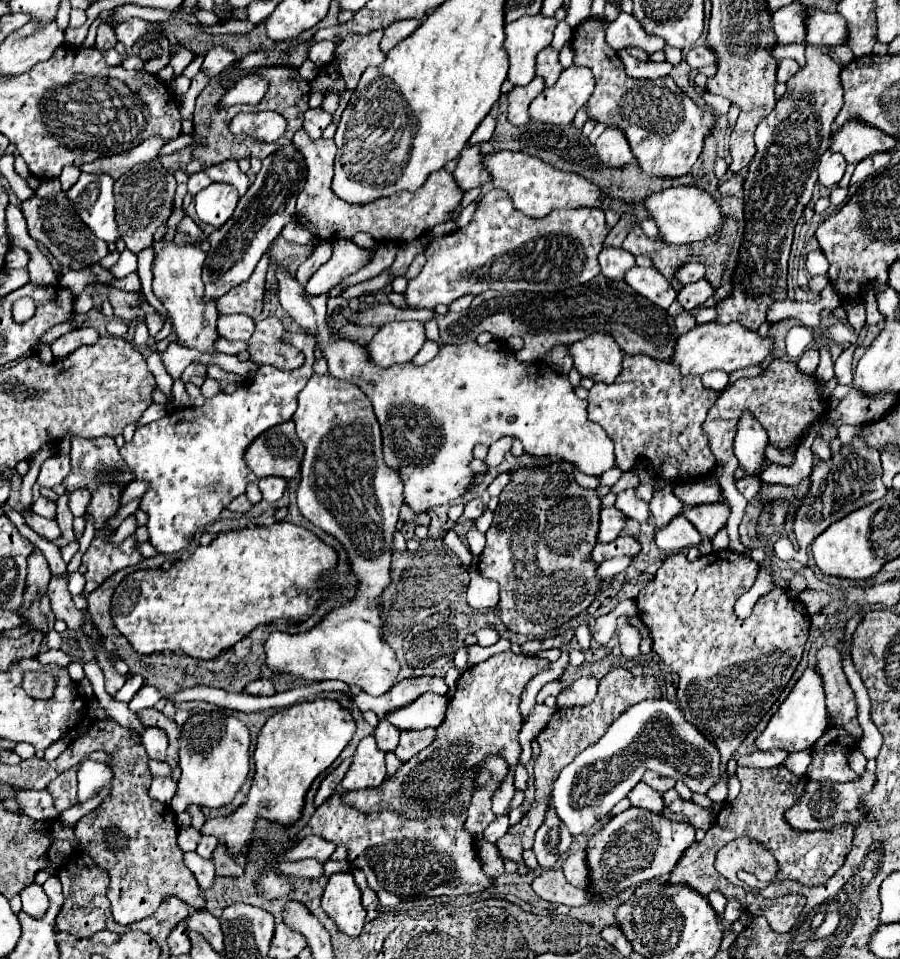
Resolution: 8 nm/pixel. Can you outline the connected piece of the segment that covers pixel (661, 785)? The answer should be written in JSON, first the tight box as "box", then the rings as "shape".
{"box":[643,772,675,792],"shape":[[[645,772],[643,774],[643,782],[645,784],[649,784],[651,788],[655,788],[657,792],[667,792],[667,790],[671,790],[673,786],[675,786],[675,780],[671,780],[671,778],[667,778],[667,776],[659,776],[657,772]]]}

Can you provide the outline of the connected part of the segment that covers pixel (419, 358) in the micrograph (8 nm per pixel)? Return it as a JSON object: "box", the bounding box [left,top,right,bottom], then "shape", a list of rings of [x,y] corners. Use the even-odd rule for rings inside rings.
{"box":[412,340,439,365],"shape":[[[427,340],[421,350],[414,356],[412,363],[423,365],[431,361],[439,352],[439,345],[431,340]]]}

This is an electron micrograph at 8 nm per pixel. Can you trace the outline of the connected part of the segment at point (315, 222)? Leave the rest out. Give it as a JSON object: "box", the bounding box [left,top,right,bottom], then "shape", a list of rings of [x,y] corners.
{"box":[293,130,463,242],"shape":[[[303,130],[295,132],[293,146],[301,152],[307,164],[307,182],[303,192],[297,198],[297,220],[301,226],[311,230],[313,234],[325,232],[325,240],[341,240],[353,238],[355,232],[367,232],[379,242],[405,242],[419,238],[429,232],[433,226],[445,222],[447,214],[461,202],[463,194],[459,192],[453,176],[447,170],[437,170],[429,174],[427,182],[415,192],[399,192],[389,198],[377,198],[369,204],[349,204],[343,202],[331,188],[333,182],[333,164],[337,146],[333,140],[309,140]]]}

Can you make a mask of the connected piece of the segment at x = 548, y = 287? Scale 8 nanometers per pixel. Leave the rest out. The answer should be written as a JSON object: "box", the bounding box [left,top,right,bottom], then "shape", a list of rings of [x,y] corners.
{"box":[405,190,607,310],"shape":[[[491,190],[491,192],[487,192],[485,196],[481,196],[481,198],[477,200],[477,210],[475,210],[475,214],[473,214],[473,220],[471,220],[465,228],[459,228],[457,232],[453,232],[453,234],[449,234],[449,236],[433,238],[433,240],[431,240],[431,244],[429,244],[427,250],[425,250],[427,262],[425,262],[423,270],[419,272],[419,276],[413,278],[413,280],[409,280],[409,286],[407,286],[407,290],[405,290],[405,298],[407,298],[407,302],[409,302],[411,306],[433,310],[437,304],[451,304],[451,302],[455,302],[459,296],[465,296],[465,294],[477,296],[477,294],[481,294],[481,292],[485,292],[485,290],[557,292],[557,290],[567,290],[567,288],[573,288],[573,286],[581,286],[581,284],[585,284],[585,282],[589,282],[591,278],[597,276],[597,254],[601,252],[601,242],[603,242],[603,238],[605,238],[605,234],[607,234],[607,230],[603,230],[601,224],[597,224],[597,214],[603,214],[603,210],[601,210],[601,208],[585,208],[585,206],[579,206],[579,208],[569,208],[569,210],[555,210],[555,212],[551,212],[549,216],[535,220],[535,218],[529,218],[529,216],[521,214],[519,210],[515,210],[513,204],[511,204],[511,200],[509,200],[509,196],[507,196],[507,192],[503,192],[503,190]]]}

